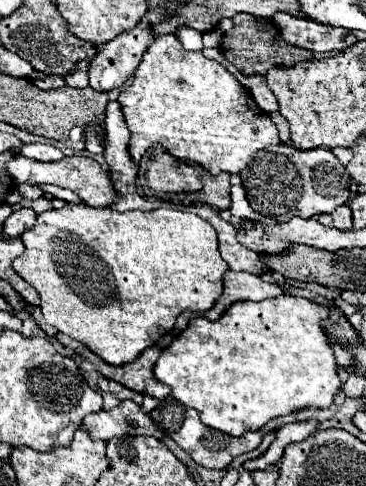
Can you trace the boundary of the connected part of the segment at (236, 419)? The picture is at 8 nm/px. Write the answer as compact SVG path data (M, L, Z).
M282 293L280 297L274 297L274 299L264 299L264 301L256 301L256 303L254 301L240 301L240 303L234 303L230 309L226 309L218 321L208 321L204 317L194 317L190 321L190 325L172 341L172 345L162 349L162 355L160 355L160 359L156 361L156 367L154 367L154 377L158 381L166 383L172 389L174 399L178 399L186 407L196 409L206 427L228 433L232 437L240 437L246 431L258 431L268 421L272 421L276 417L292 415L294 411L300 411L300 409L306 409L306 407L326 409L334 403L334 397L338 395L338 391L342 387L342 381L340 381L340 375L338 375L340 365L336 363L334 349L328 341L328 331L322 327L322 321L328 321L328 319L330 319L330 309L326 309L324 305L314 303L310 299L304 299L304 297L292 297L292 295L286 295L286 293Z

